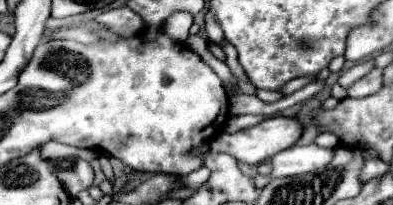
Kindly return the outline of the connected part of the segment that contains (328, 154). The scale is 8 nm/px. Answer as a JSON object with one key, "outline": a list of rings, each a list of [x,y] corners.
{"outline":[[[295,145],[291,149],[285,149],[277,153],[273,163],[273,177],[295,177],[303,173],[311,173],[317,169],[323,169],[327,163],[331,163],[335,155],[335,149],[319,147],[319,145]]]}

